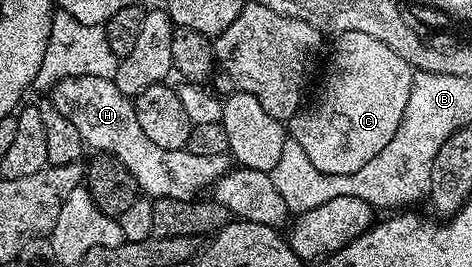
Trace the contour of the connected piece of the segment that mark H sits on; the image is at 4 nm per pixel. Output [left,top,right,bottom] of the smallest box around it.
[50,75,230,201]

